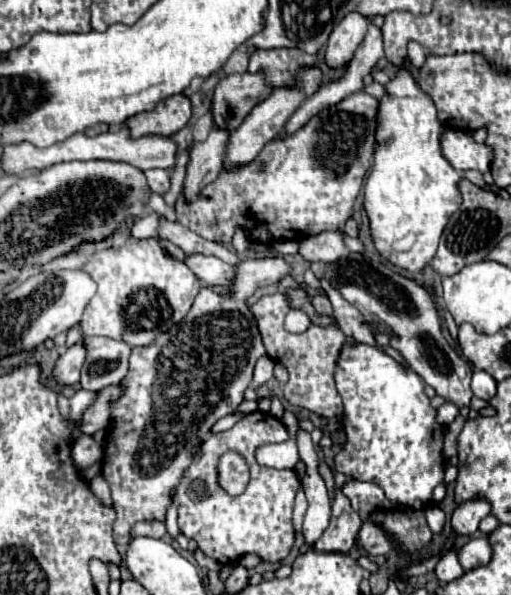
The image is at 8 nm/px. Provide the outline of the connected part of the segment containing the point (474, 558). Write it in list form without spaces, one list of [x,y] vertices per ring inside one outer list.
[[[479,537],[479,539],[471,539],[469,543],[465,543],[457,557],[459,557],[459,563],[463,565],[463,569],[471,571],[471,569],[477,569],[477,567],[483,567],[485,563],[489,563],[489,559],[493,557],[493,549],[489,547],[487,537]]]

